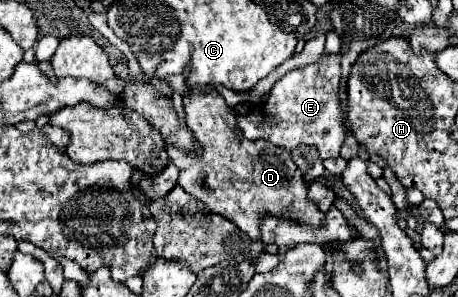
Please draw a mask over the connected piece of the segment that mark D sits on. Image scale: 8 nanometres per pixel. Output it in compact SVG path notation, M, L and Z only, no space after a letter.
M188 85L188 93L184 95L184 117L186 117L186 125L192 129L196 141L202 147L202 155L194 155L194 153L184 153L178 147L166 147L172 163L176 167L180 167L180 185L190 193L196 195L196 199L200 199L202 203L206 203L214 213L220 213L222 217L228 217L232 223L236 223L240 229L244 229L244 233L248 233L248 237L256 239L260 237L260 217L262 215L276 215L276 217L288 217L288 219L296 219L296 221L306 221L310 225L318 225L320 221L324 221L324 213L318 211L312 201L308 201L308 185L302 177L302 171L294 165L290 151L276 147L264 139L256 139L256 141L248 141L242 137L242 131L236 123L236 115L232 111L228 111L228 105L224 101L224 97L214 89L214 87L200 87L200 85Z

